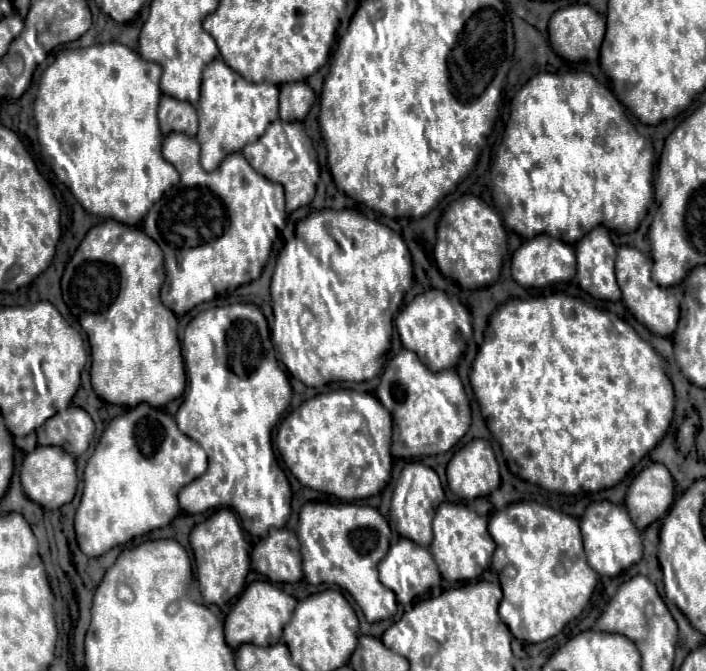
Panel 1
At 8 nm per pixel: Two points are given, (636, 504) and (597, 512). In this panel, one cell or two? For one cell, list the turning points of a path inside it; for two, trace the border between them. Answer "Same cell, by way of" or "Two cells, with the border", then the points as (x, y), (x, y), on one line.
Two cells, with the border (623, 504), (627, 508), (630, 518), (632, 518), (632, 522), (637, 526), (637, 529), (640, 529), (640, 532), (642, 532)

